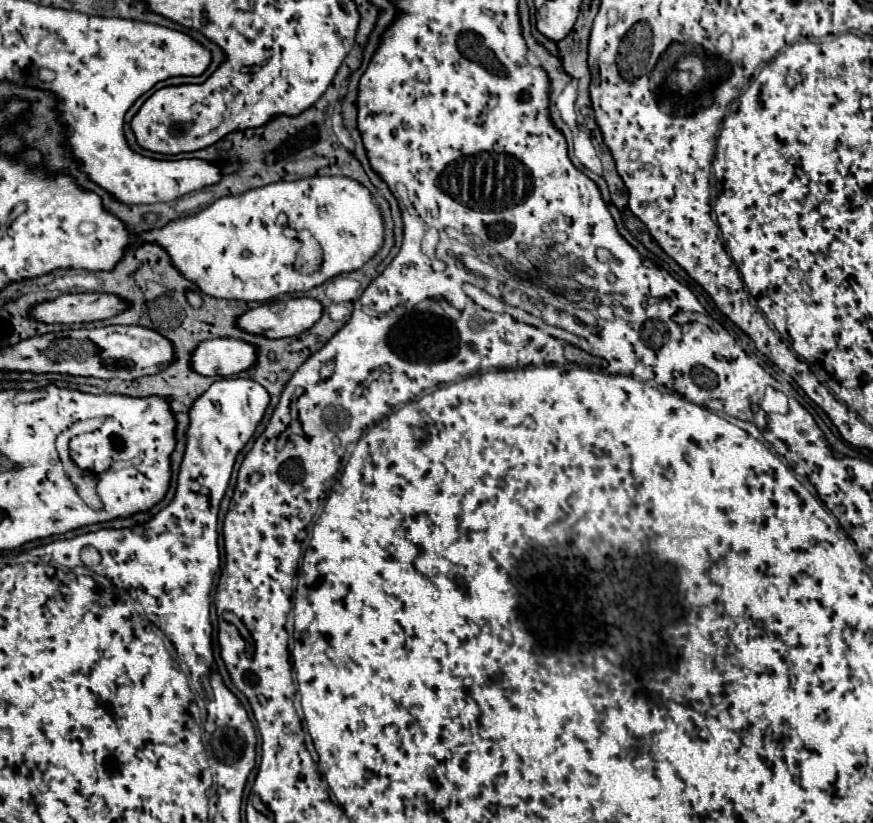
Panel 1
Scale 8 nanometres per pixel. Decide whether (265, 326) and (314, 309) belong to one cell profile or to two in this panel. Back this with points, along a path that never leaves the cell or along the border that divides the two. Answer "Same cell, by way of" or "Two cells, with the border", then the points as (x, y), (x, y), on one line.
Same cell, by way of (289, 318)

